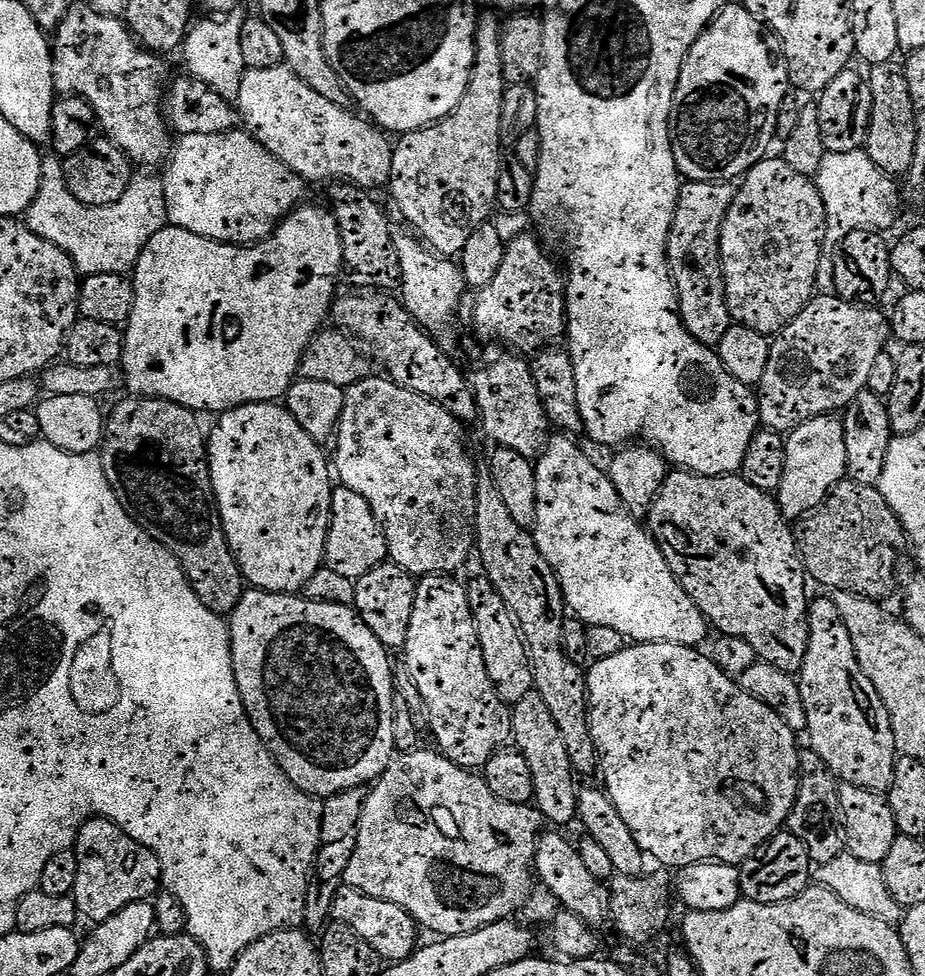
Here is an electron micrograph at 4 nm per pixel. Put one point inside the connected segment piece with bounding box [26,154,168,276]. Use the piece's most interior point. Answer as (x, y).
(110, 238)

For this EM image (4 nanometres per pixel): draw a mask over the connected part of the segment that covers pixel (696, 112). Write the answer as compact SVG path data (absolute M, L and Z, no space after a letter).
M730 2L725 8L721 8L716 13L716 17L711 20L708 27L704 29L690 46L686 58L682 62L680 77L676 83L676 97L672 99L672 149L676 159L676 168L681 177L688 180L706 180L719 170L723 164L728 164L743 148L748 148L751 144L756 144L760 140L760 135L764 131L773 127L777 118L777 113L785 107L784 95L790 92L790 81L788 79L788 63L784 61L784 53L781 52L779 43L774 39L773 33L769 31L763 20L759 16L750 14L750 10L744 8L743 3Z

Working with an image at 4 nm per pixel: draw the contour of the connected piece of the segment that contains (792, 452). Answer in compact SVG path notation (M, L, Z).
M821 414L801 420L787 433L784 449L788 457L778 489L778 503L785 517L796 522L823 504L834 485L845 479L848 463L843 419L836 414Z

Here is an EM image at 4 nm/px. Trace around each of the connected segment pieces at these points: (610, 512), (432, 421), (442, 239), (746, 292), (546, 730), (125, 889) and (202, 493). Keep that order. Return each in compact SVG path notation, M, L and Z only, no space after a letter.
M553 435L548 443L544 445L543 451L534 464L536 470L536 523L532 525L530 531L536 540L536 545L542 554L542 558L546 558L546 562L550 562L550 566L558 578L567 611L571 613L571 615L573 612L578 619L585 620L585 625L610 626L613 630L618 630L618 634L622 634L625 641L628 642L653 644L654 642L662 642L665 640L671 644L681 644L687 648L695 648L703 645L703 640L708 636L710 621L708 617L701 614L699 606L690 598L690 594L686 594L686 590L680 585L678 578L670 570L670 566L666 562L662 550L657 546L655 540L652 539L647 527L645 527L643 523L636 524L635 518L632 517L633 509L624 503L624 499L618 494L618 490L614 490L614 482L609 478L607 471L605 471L601 465L599 468L599 466L572 441L575 439L573 439L571 435L556 435Z
M369 378L348 385L339 427L334 436L335 475L343 487L366 498L384 531L389 557L413 578L455 573L455 568L462 567L468 555L473 555L476 527L478 464L468 453L468 444L464 441L465 425L437 400L412 392L403 383Z
M481 15L476 25L476 61L462 102L446 118L419 128L417 132L405 132L395 141L392 150L392 196L401 214L420 231L433 251L441 257L455 257L466 246L466 238L489 219L497 207L499 168L502 151L502 98L506 81L502 50L500 49L501 21Z
M783 158L777 160L760 160L748 172L748 177L744 180L744 185L738 188L735 193L730 210L724 219L724 229L720 231L720 261L724 267L724 289L726 290L726 298L728 299L729 317L737 324L744 324L750 330L758 330L769 338L779 334L794 317L806 307L816 289L816 275L818 274L818 266L820 255L823 253L824 239L826 238L826 206L822 202L822 194L816 189L815 179L803 176L793 166L787 164Z
M533 690L531 692L527 692L526 695L522 697L521 700L519 700L518 703L511 705L510 711L512 713L512 734L511 739L514 741L515 747L520 749L520 753L524 755L526 758L526 762L530 764L530 770L531 770L531 778L534 780L535 784L535 794L534 794L534 800L536 803L537 811L540 812L540 814L548 821L548 819L554 823L551 825L554 826L560 826L556 824L568 824L572 820L575 821L575 818L577 817L577 809L578 809L578 790L577 787L574 788L574 780L572 776L574 776L574 769L571 765L571 760L568 757L568 747L565 746L564 740L562 737L560 737L560 731L558 730L558 726L554 722L554 714L550 714L550 706L546 706L546 702L542 699L539 692Z
M85 820L76 836L74 851L78 858L78 882L74 882L71 897L81 917L89 916L92 922L99 922L122 910L122 906L148 900L161 891L160 859L127 836L113 820Z
M149 395L143 399L124 400L107 413L102 441L106 478L129 505L136 504L137 517L144 518L148 512L144 500L160 500L163 496L168 499L168 528L180 543L174 551L193 590L205 604L231 610L240 601L246 581L232 557L216 510L205 429L200 429L197 413L185 404Z

